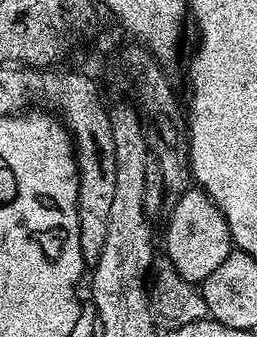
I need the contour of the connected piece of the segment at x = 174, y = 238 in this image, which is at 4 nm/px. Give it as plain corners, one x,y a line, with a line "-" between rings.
191,189
185,191
176,201
174,211
169,212
170,224
166,227
165,258
172,261
176,273
188,282
201,285
210,276
212,269
216,269
224,262
232,250
232,240
228,221
220,213
220,209
212,201
207,191

